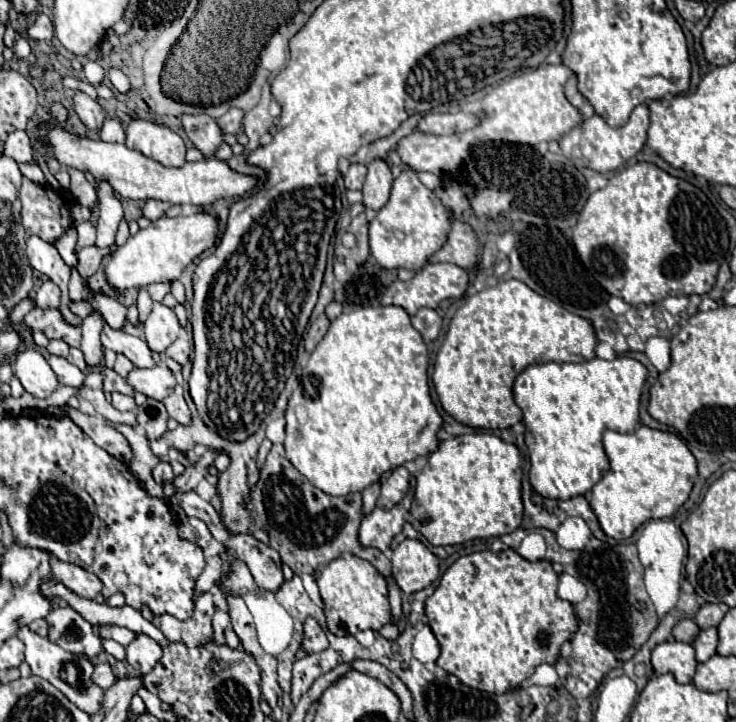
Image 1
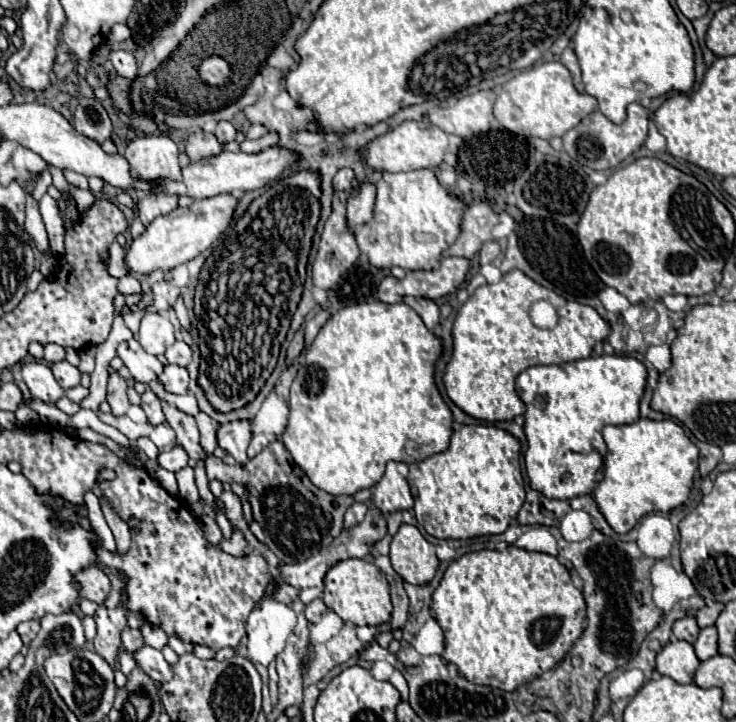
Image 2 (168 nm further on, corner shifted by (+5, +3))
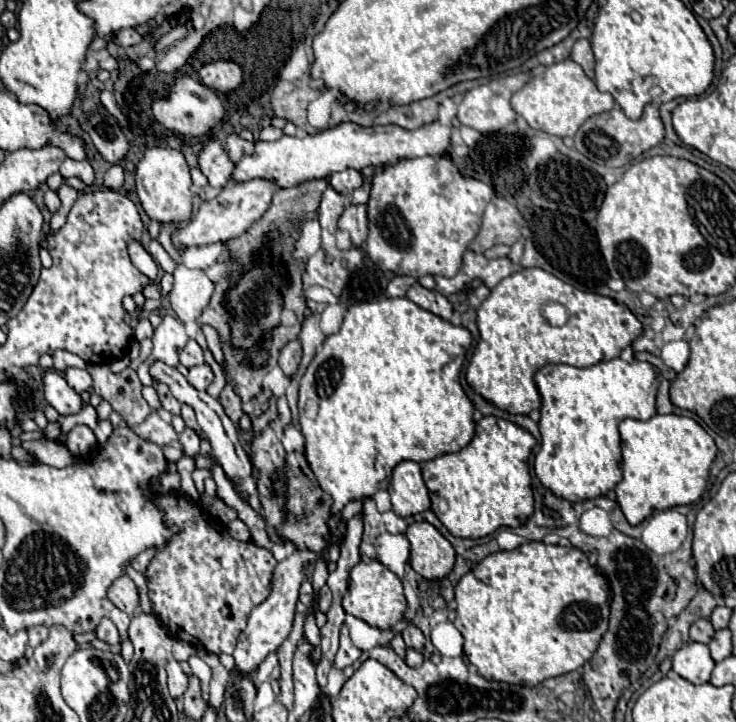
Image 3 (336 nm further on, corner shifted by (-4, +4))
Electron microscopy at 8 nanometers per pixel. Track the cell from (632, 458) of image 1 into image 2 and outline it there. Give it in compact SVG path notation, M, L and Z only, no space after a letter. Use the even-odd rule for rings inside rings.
M648 420L624 426L606 426L602 436L608 446L604 460L604 480L594 490L594 500L618 532L630 532L648 512L670 512L684 504L692 490L694 472L698 468L698 448L674 420Z

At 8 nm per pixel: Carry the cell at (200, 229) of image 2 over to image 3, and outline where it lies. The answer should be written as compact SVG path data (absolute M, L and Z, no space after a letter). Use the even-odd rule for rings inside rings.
M247 181L247 183L235 183L235 185L227 185L221 189L221 193L211 199L211 201L203 201L201 209L197 211L197 215L193 215L187 225L177 227L171 235L171 241L177 249L187 249L187 247L201 247L201 245L209 245L209 243L225 243L229 239L235 239L239 235L243 235L267 209L271 203L271 181Z

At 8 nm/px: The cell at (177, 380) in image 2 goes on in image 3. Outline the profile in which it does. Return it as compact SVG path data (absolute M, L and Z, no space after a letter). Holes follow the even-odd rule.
M197 365L197 367L191 367L189 373L187 373L187 381L191 387L195 387L197 391L205 391L207 385L213 381L213 373L207 365Z

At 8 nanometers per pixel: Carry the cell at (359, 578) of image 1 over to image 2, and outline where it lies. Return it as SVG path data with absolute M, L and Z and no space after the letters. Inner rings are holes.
M348 558L332 566L324 578L324 604L334 610L344 622L352 622L356 626L380 626L390 620L392 602L390 602L390 586L386 576L374 566L370 560Z

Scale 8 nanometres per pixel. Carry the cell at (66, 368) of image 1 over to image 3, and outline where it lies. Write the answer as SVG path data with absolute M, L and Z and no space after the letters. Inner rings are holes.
M71 367L71 369L65 371L65 379L67 379L67 383L69 383L77 393L89 391L91 385L93 385L91 375L89 375L85 369L75 369L75 367Z

